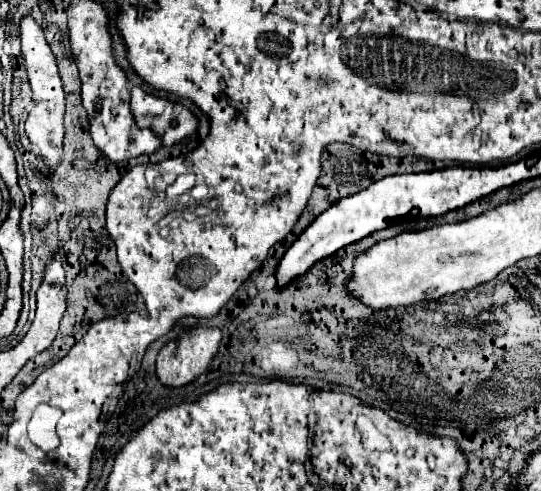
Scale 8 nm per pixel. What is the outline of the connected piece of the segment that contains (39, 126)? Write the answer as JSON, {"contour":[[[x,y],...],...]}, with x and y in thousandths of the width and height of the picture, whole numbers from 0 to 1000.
{"contour":[[[44,33],[41,45],[37,45],[37,102],[41,102],[44,138],[52,147],[52,167],[55,167],[59,204],[63,204],[63,220],[55,224],[52,244],[48,244],[48,273],[52,273],[55,289],[74,301],[74,314],[81,318],[89,342],[100,346],[104,334],[115,322],[118,183],[115,183],[104,118],[100,118],[89,86],[81,77],[81,61],[78,61],[78,53],[59,33]]]}

